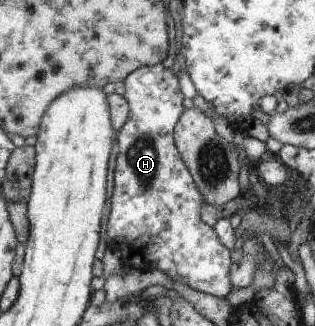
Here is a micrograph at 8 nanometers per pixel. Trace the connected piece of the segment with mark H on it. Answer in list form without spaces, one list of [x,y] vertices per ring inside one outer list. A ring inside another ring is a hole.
[[[161,64],[138,69],[124,85],[129,114],[116,138],[119,153],[106,248],[118,250],[121,265],[132,270],[161,268],[159,272],[165,273],[163,285],[183,282],[194,290],[225,299],[233,291],[231,252],[219,242],[215,228],[201,220],[204,196],[176,146],[175,130],[186,112],[179,78]]]

